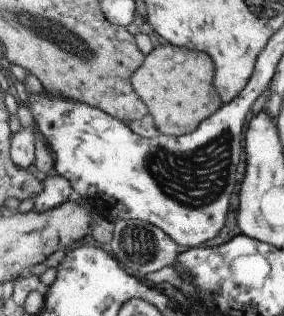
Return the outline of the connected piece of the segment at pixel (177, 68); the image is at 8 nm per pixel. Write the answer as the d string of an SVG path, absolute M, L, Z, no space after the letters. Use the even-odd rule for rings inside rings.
M172 44L158 45L143 56L140 67L132 72L130 83L151 115L158 134L190 133L222 105L212 83L214 68L211 59L201 51L184 50Z

